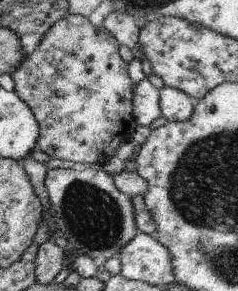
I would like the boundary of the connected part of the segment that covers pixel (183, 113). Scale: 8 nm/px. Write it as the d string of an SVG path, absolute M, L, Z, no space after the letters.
M164 85L156 101L160 107L160 121L168 121L168 123L180 121L182 123L182 121L188 121L188 117L192 117L194 101L186 93L174 87Z

